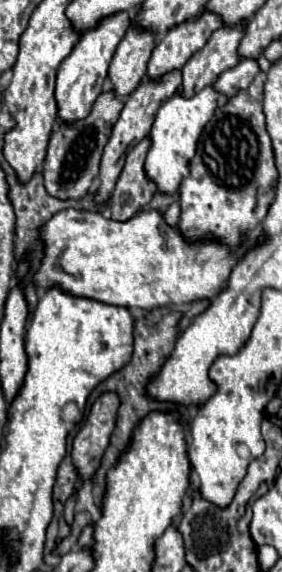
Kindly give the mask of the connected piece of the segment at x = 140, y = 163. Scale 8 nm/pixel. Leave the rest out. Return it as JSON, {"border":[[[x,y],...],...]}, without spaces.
{"border":[[[145,136],[129,154],[123,166],[123,172],[115,184],[111,194],[111,218],[127,220],[137,210],[141,210],[153,194],[157,192],[157,184],[147,178],[145,158],[151,146],[151,138]]]}

